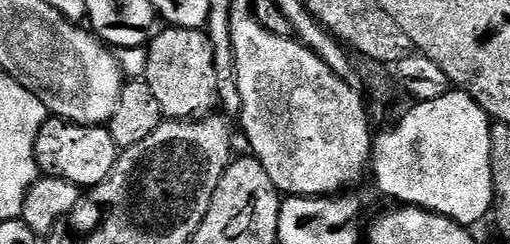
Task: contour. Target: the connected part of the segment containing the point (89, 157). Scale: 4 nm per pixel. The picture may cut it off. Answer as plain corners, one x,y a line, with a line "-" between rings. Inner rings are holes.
50,118
35,138
37,167
45,176
54,176
77,185
82,190
92,190
115,166
119,150
111,138
108,127
100,124
73,124
69,120

